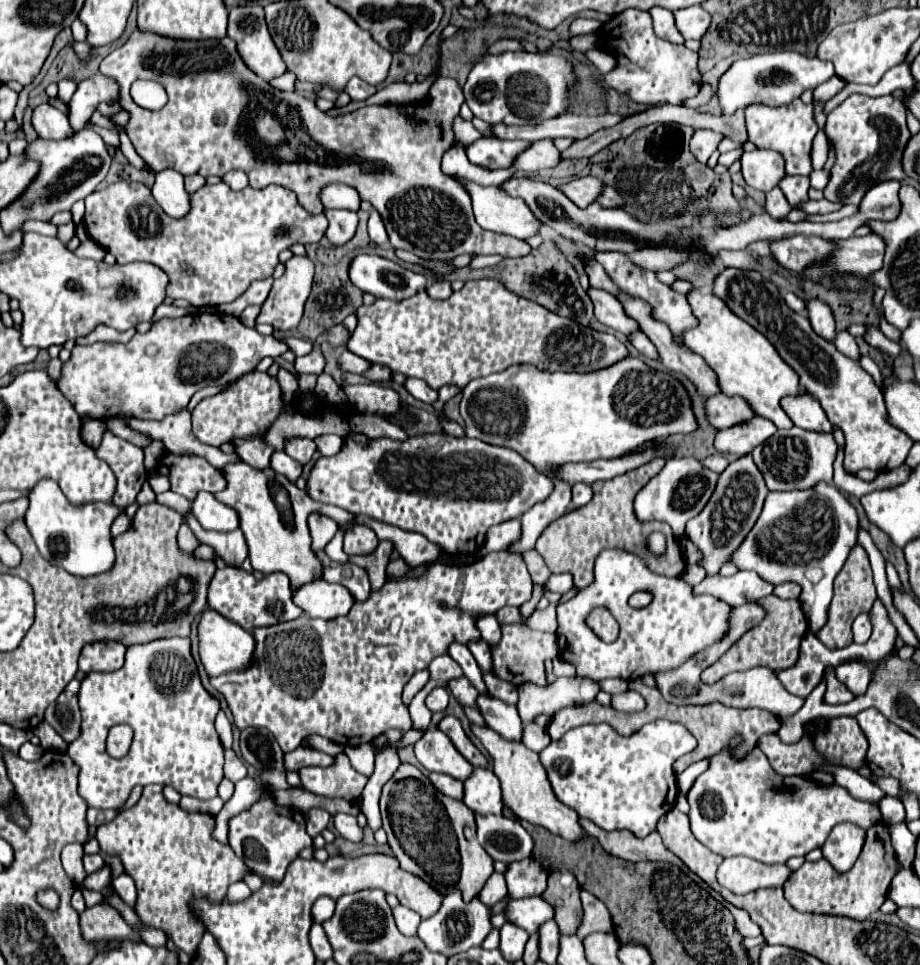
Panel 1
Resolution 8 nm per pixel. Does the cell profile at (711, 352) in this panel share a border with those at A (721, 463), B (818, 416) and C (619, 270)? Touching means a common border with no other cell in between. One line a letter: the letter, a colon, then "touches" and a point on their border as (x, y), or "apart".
A: apart
B: touches (784, 409)
C: touches (692, 314)

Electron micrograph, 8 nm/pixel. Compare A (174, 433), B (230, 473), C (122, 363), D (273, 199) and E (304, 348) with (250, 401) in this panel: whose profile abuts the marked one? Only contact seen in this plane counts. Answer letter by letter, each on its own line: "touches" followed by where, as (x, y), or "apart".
A: touches (197, 438)
B: apart
C: touches (241, 375)
D: apart
E: apart

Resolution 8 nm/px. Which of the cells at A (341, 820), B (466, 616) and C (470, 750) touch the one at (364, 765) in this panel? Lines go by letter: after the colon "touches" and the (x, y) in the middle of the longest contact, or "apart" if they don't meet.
A: apart
B: touches (357, 745)
C: apart

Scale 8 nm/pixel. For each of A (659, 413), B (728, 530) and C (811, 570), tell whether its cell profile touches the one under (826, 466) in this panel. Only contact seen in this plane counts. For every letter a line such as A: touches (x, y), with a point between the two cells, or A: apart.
A: apart
B: touches (760, 472)
C: touches (802, 488)

